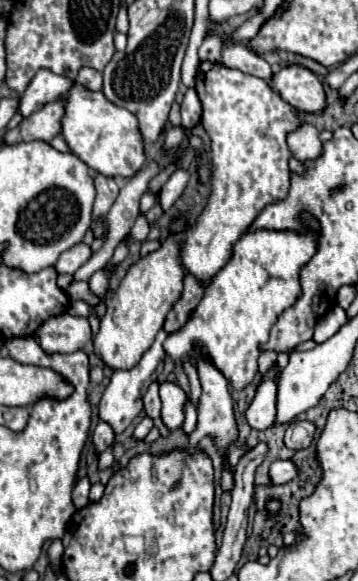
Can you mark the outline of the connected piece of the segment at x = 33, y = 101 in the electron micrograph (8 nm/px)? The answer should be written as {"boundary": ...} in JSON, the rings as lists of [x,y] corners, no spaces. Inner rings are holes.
{"boundary":[[[40,70],[32,82],[28,84],[26,92],[20,96],[20,114],[26,118],[38,108],[42,108],[48,102],[54,102],[56,98],[64,96],[72,88],[72,80],[58,76],[50,70]]]}

